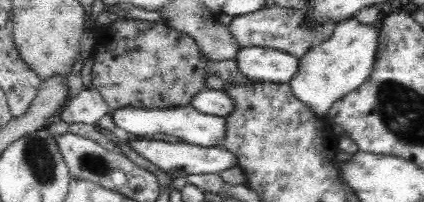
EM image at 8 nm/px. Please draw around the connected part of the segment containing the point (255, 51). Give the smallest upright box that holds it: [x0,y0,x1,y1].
[236,47,298,83]

